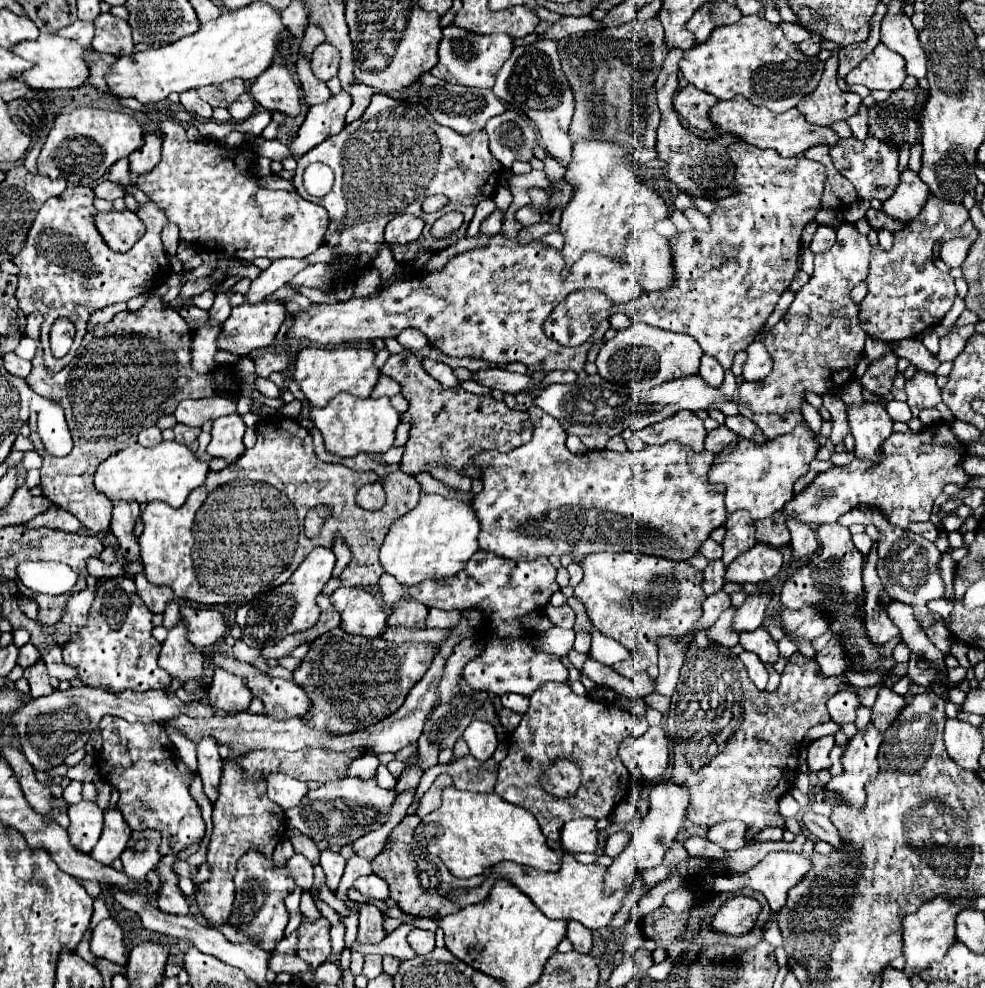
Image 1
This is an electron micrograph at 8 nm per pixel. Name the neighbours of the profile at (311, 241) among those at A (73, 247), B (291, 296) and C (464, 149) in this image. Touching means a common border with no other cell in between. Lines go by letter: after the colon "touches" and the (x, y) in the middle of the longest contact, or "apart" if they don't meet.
A: touches (159, 207)
B: apart
C: touches (320, 206)

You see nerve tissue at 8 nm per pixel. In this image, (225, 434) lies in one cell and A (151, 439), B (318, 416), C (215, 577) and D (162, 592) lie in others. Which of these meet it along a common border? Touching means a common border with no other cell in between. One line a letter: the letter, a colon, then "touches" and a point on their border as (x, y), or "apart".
A: apart
B: apart
C: touches (238, 457)
D: apart

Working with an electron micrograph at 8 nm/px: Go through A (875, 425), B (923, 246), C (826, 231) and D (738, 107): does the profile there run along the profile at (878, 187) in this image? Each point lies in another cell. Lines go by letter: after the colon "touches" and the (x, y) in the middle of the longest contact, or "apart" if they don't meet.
A: apart
B: apart
C: apart
D: touches (834, 143)

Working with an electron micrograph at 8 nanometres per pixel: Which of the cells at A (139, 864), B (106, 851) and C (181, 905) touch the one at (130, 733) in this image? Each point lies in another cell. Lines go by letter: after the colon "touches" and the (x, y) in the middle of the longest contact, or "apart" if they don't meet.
A: touches (154, 830)
B: touches (124, 819)
C: touches (168, 854)

